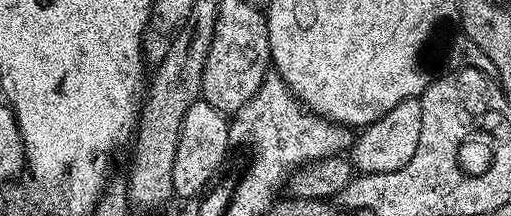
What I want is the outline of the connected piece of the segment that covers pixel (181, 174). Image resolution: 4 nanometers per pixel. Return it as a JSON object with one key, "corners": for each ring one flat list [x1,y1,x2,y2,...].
{"corners":[[205,100,196,101,192,104,192,108,188,108,188,116,184,116,180,144,176,148,176,160,172,168,172,184,179,199,182,197,182,200,189,200,199,197,211,185,210,177,223,169,230,154,229,131,227,115,212,108,212,104,208,104]]}

